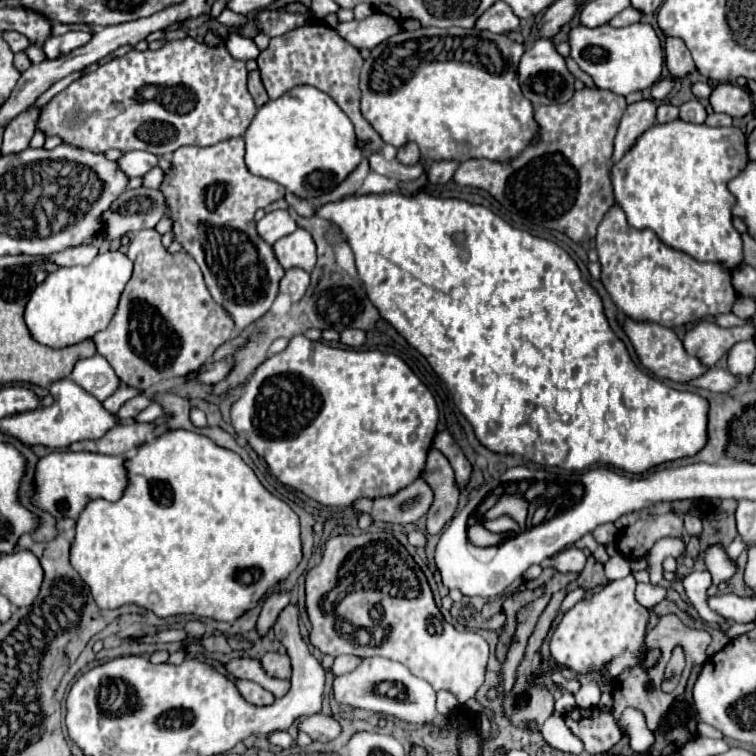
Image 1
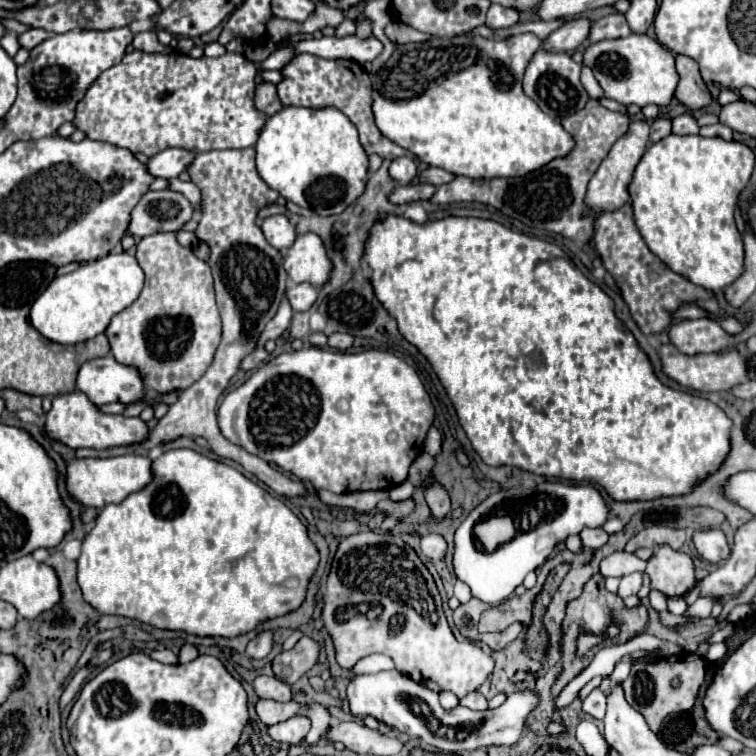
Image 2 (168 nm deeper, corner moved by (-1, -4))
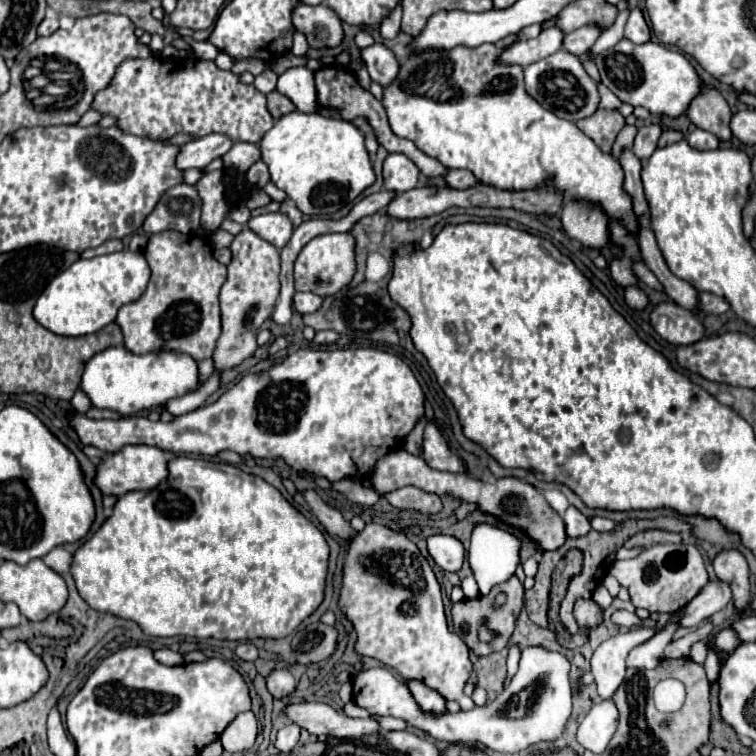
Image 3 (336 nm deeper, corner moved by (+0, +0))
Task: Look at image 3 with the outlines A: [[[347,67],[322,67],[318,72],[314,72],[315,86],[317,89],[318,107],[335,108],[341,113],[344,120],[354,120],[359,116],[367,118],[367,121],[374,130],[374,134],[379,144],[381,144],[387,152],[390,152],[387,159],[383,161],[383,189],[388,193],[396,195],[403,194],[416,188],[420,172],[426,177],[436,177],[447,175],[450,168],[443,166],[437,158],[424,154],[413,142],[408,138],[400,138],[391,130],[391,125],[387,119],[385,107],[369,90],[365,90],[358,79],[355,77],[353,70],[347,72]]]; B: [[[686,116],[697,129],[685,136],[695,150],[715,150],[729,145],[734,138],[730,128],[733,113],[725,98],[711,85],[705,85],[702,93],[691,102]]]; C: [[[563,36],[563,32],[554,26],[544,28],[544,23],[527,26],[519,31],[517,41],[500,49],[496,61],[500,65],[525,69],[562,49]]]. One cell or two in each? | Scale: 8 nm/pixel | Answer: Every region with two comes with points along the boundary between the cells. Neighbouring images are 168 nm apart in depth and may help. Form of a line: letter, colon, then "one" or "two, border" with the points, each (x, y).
A: two, border (390, 153), (403, 153), (420, 171)
B: two, border (697, 128), (699, 127), (712, 133), (722, 144)
C: two, border (544, 29), (535, 37), (518, 40)

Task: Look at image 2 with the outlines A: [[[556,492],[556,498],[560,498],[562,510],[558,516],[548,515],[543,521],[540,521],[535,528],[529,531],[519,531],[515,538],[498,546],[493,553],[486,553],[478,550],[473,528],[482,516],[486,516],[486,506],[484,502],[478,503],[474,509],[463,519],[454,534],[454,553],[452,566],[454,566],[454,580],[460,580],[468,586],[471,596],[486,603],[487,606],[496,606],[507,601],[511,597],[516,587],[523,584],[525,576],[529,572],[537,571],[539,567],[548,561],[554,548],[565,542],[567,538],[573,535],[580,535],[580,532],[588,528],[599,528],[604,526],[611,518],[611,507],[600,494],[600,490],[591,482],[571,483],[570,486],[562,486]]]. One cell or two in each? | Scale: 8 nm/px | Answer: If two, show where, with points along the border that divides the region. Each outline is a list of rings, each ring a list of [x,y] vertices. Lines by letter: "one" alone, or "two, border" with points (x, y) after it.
A: one

